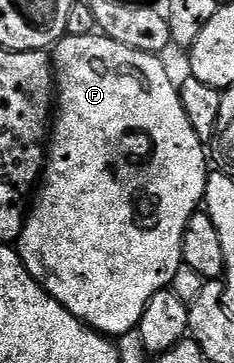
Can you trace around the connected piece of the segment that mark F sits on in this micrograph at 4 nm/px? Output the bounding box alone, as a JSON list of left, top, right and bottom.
[17,32,209,336]

